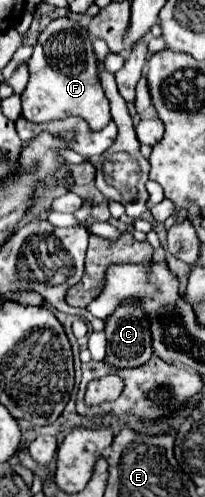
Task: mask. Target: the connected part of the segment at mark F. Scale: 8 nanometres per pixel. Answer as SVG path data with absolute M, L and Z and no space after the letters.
M53 19L39 35L29 67L29 83L21 93L23 117L33 123L81 115L91 131L101 131L111 121L109 99L97 79L97 57L93 53L93 37L73 19Z

